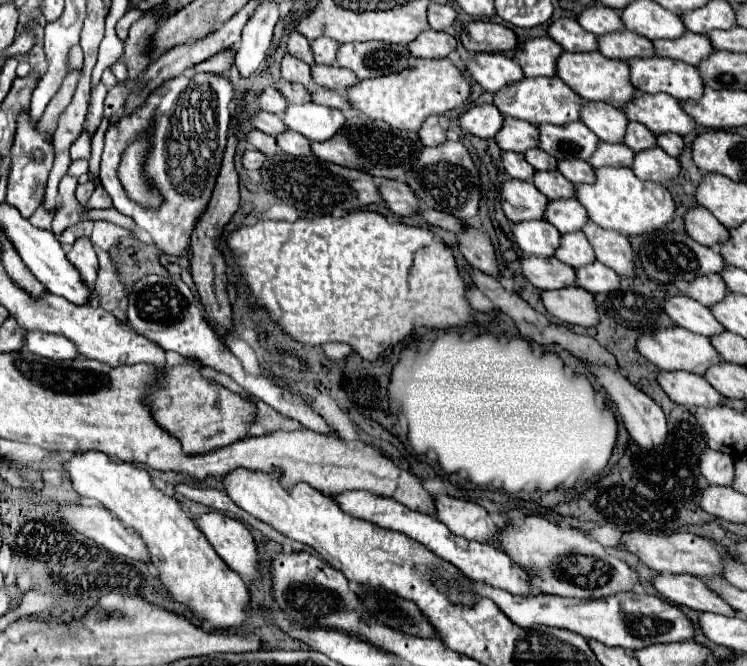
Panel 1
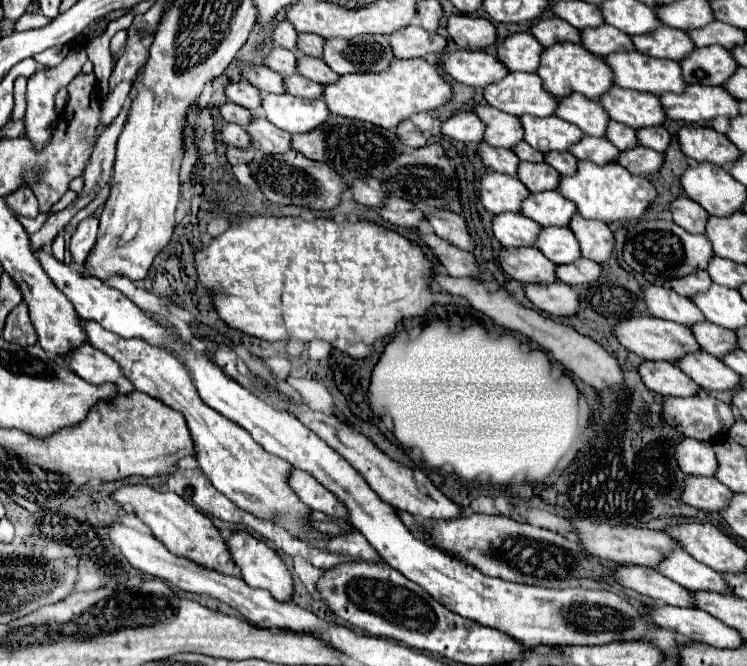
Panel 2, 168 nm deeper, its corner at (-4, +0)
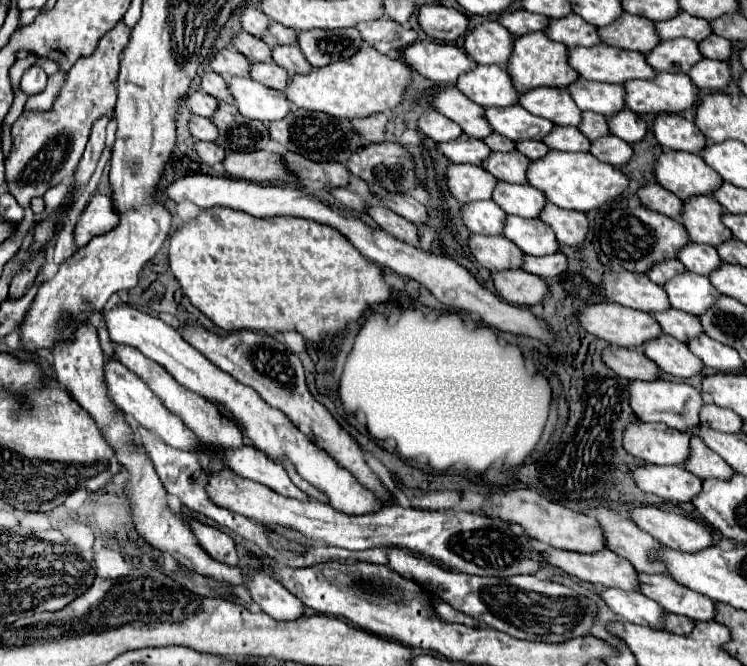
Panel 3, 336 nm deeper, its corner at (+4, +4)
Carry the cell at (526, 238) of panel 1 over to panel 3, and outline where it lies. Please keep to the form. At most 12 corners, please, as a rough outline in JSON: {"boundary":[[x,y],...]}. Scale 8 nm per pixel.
{"boundary":[[493,202],[461,206],[473,234],[503,234],[505,212]]}

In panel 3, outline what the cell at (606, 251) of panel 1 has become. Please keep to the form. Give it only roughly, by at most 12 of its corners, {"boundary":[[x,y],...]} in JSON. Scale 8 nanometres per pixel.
{"boundary":[[547,204],[539,220],[567,246],[581,244],[589,230],[583,212]]}

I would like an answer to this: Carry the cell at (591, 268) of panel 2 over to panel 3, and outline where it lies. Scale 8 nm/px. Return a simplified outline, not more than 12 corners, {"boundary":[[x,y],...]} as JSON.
{"boundary":[[559,252],[527,256],[521,268],[541,278],[567,270],[567,258]]}

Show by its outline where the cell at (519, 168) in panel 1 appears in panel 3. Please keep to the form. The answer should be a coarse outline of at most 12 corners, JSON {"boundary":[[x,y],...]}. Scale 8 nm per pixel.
{"boundary":[[461,134],[435,148],[455,164],[479,166],[491,154],[481,140]]}

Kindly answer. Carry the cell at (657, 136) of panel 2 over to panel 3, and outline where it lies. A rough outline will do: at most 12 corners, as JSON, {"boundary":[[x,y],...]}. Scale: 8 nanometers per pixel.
{"boundary":[[631,110],[607,118],[609,132],[633,144],[647,132]]}

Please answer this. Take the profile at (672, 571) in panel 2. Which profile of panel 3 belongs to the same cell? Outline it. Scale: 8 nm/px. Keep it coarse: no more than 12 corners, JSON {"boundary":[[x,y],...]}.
{"boundary":[[611,508],[587,510],[603,528],[605,548],[639,572],[663,574],[649,560],[661,546]]}

